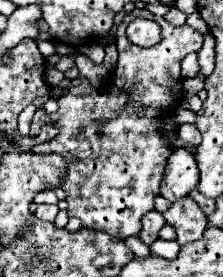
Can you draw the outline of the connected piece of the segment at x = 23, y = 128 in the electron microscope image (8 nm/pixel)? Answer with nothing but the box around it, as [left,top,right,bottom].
[18,105,38,137]

